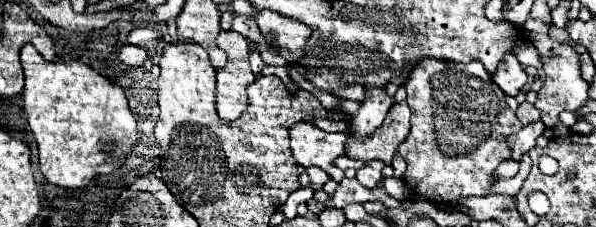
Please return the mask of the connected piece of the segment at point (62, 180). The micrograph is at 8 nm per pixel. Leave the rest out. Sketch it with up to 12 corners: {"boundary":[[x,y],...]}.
{"boundary":[[21,49],[41,173],[85,187],[131,155],[125,91]]}

